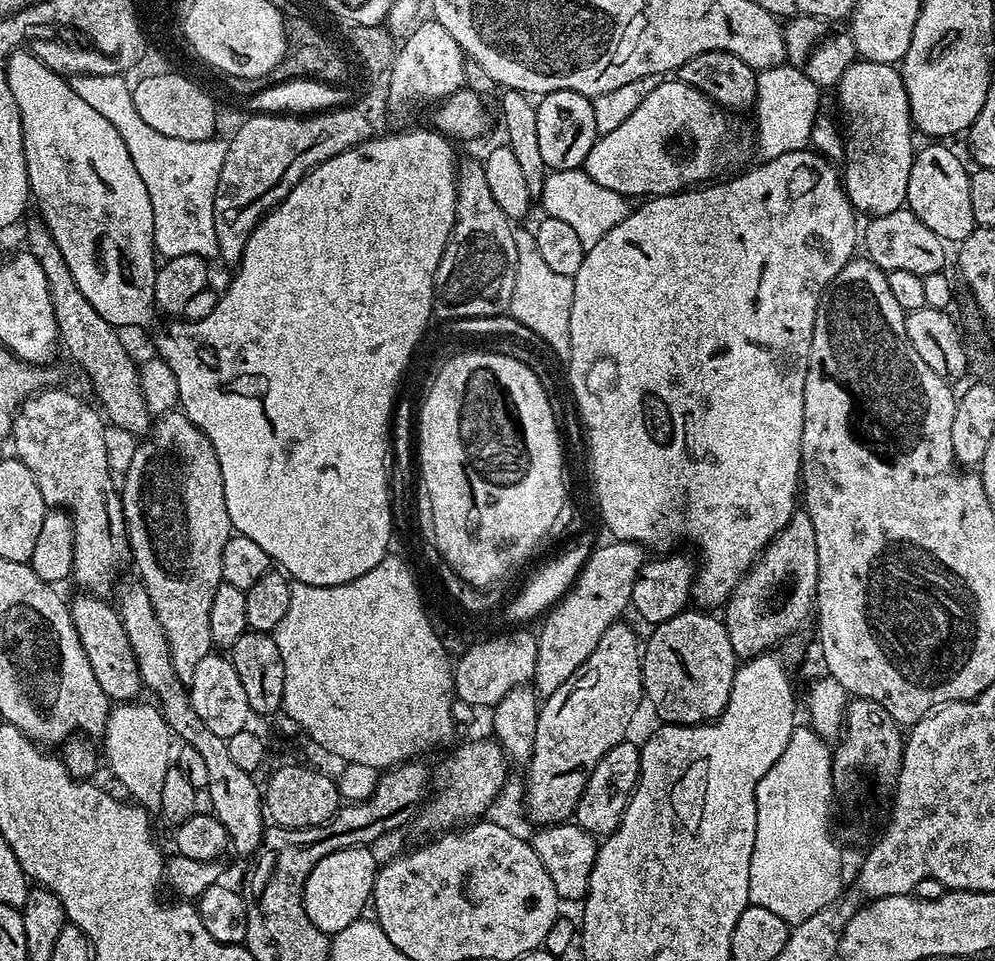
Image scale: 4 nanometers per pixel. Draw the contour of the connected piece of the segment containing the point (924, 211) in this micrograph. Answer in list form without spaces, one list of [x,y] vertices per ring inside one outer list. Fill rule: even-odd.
[[[928,142],[928,145],[925,146],[924,149],[917,151],[912,158],[912,165],[910,166],[910,182],[906,182],[906,198],[908,199],[908,203],[906,205],[907,208],[915,214],[918,218],[918,222],[922,222],[927,228],[930,230],[934,230],[934,234],[942,241],[945,242],[959,242],[964,240],[973,230],[975,230],[978,225],[976,219],[974,218],[974,209],[970,207],[970,172],[969,169],[964,169],[964,164],[959,160],[958,157],[955,156],[954,153],[951,152],[950,149],[947,148],[947,143],[944,142]]]

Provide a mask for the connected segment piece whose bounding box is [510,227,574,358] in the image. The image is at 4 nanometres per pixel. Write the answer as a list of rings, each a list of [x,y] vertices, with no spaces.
[[[517,227],[514,231],[514,246],[518,246],[518,266],[514,274],[514,294],[512,295],[512,307],[510,314],[518,322],[522,322],[522,326],[530,326],[530,330],[534,330],[534,334],[538,334],[538,338],[542,338],[544,343],[552,349],[557,357],[566,358],[570,354],[570,306],[574,306],[574,282],[572,277],[566,274],[557,274],[555,270],[550,270],[550,266],[543,260],[542,253],[538,250],[538,242],[535,235],[531,231],[528,232],[524,228]]]

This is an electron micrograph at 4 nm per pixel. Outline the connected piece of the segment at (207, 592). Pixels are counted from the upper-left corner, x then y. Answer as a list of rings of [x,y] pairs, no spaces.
[[[173,410],[163,413],[153,423],[150,431],[139,441],[140,444],[132,452],[132,461],[128,464],[128,473],[122,476],[122,499],[124,502],[124,520],[128,524],[128,547],[130,560],[140,571],[139,583],[144,585],[146,594],[150,594],[150,606],[154,606],[154,614],[158,616],[158,622],[162,624],[162,630],[166,634],[166,642],[170,646],[170,658],[174,662],[174,670],[178,670],[178,678],[188,682],[194,678],[194,668],[202,658],[213,651],[214,645],[210,638],[210,605],[214,602],[214,594],[218,586],[224,583],[222,574],[222,550],[226,550],[226,542],[234,535],[234,529],[230,522],[230,514],[226,510],[226,490],[222,486],[222,466],[218,462],[218,454],[206,438],[206,434],[183,411]]]

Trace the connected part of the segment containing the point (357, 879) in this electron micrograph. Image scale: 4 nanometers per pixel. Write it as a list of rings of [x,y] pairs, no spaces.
[[[368,846],[334,850],[326,854],[326,858],[319,860],[314,870],[310,870],[304,883],[304,909],[310,922],[314,922],[318,930],[335,934],[346,930],[350,922],[365,915],[372,899],[378,871],[378,859],[376,860],[372,851]]]

